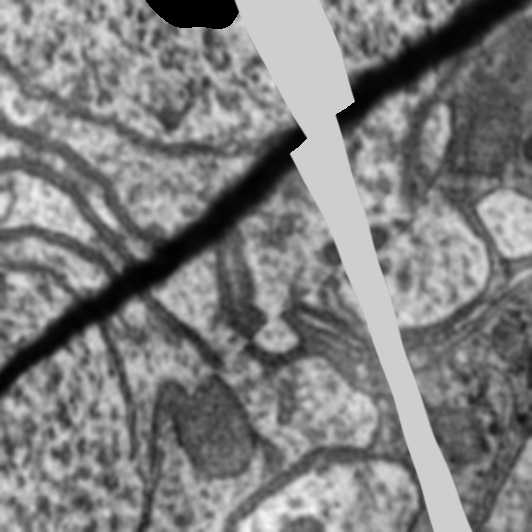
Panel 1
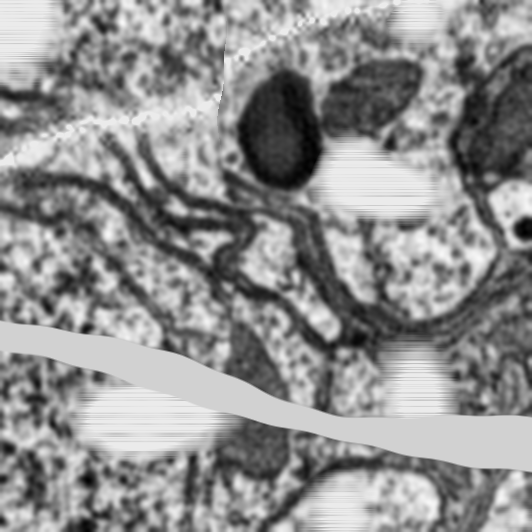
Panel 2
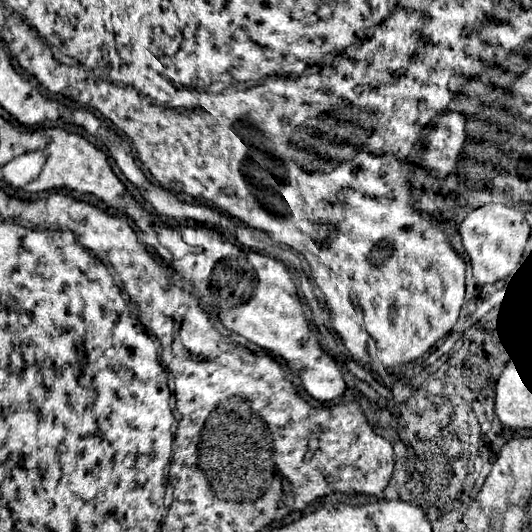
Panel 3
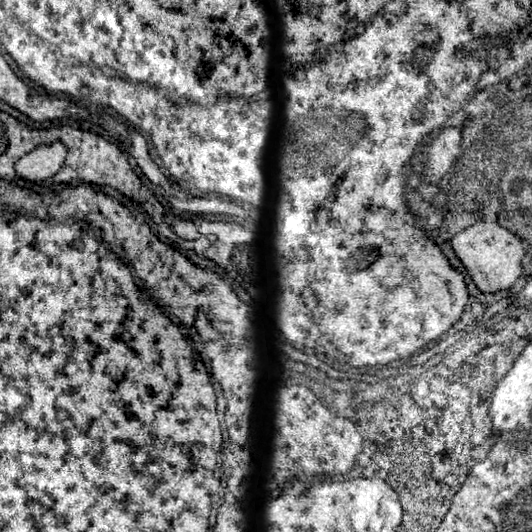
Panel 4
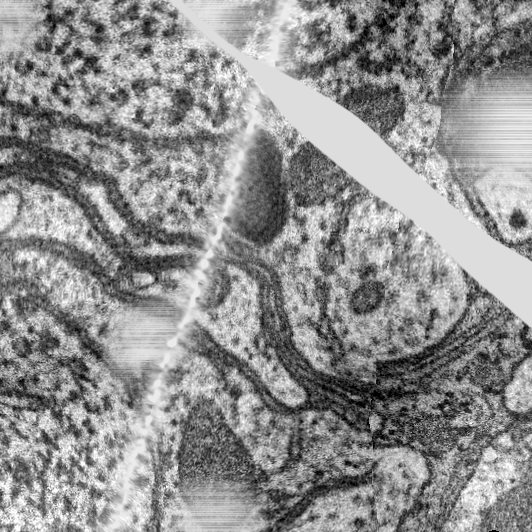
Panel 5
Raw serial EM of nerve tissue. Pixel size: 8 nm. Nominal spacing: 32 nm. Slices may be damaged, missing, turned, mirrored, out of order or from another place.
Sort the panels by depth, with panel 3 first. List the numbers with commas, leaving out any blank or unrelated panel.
3, 1, 4, 5, 2

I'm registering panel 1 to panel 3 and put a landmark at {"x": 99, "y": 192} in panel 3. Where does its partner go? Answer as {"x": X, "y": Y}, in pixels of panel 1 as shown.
{"x": 72, "y": 235}

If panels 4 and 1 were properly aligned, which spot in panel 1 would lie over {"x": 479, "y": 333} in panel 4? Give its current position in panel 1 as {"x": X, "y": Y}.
{"x": 506, "y": 300}

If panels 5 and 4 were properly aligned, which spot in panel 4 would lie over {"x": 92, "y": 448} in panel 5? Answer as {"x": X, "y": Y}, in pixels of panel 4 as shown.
{"x": 132, "y": 399}

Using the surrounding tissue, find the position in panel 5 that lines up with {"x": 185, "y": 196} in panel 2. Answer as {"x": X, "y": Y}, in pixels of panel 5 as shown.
{"x": 161, "y": 234}

